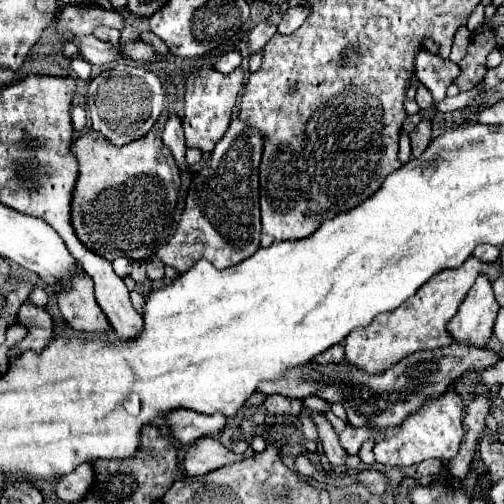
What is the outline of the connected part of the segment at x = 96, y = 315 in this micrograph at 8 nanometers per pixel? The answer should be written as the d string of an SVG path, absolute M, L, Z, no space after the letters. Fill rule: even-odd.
M78 270L78 276L70 280L70 288L66 288L66 292L58 292L58 306L64 320L76 330L92 332L110 328L104 312L94 298L92 280L84 270Z

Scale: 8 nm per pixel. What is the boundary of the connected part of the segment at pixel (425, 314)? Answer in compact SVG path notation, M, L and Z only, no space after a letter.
M470 256L466 260L466 264L462 264L462 268L446 268L446 272L438 272L438 276L434 276L434 280L430 280L430 284L426 284L426 288L420 288L410 300L406 300L406 304L402 304L402 308L396 308L394 312L386 312L386 314L378 316L378 320L374 320L368 328L350 332L350 336L346 336L346 340L344 340L346 362L356 368L362 368L370 374L380 374L380 372L386 372L388 368L392 368L394 364L398 364L398 360L402 360L414 352L452 346L456 340L450 338L446 324L450 322L450 318L454 318L464 296L468 294L474 280L482 272L488 274L490 280L496 280L500 274L500 266L484 264L478 258Z

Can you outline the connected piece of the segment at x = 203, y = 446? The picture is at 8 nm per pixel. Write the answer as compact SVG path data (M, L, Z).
M200 438L186 454L184 466L194 466L194 474L206 474L212 472L220 466L232 464L236 460L242 460L246 456L232 452L230 448L226 448L220 440L216 438Z

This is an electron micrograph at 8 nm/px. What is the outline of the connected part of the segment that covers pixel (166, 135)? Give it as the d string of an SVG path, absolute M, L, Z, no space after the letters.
M170 110L170 116L168 116L168 122L164 126L164 132L162 132L162 140L164 144L172 150L176 162L180 168L186 168L186 162L184 162L184 154L186 154L186 142L184 142L184 132L182 132L182 122L180 122L180 116L176 114L176 110Z

